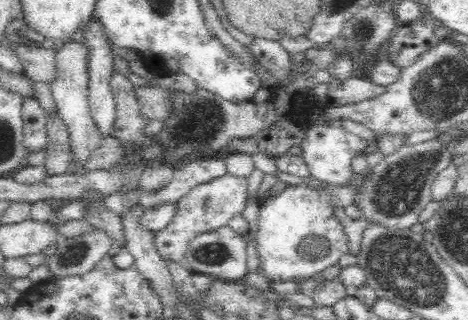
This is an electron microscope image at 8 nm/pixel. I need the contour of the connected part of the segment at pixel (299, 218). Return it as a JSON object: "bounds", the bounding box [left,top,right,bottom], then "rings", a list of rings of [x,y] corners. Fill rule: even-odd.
{"bounds":[252,166,371,287],"rings":[[[368,166],[364,172],[353,173],[344,185],[324,183],[321,188],[307,184],[280,185],[269,192],[260,202],[258,219],[252,229],[259,276],[267,278],[270,283],[292,280],[299,287],[303,280],[337,264],[340,257],[348,253],[348,240],[335,216],[335,208],[356,204],[371,169]]]}

